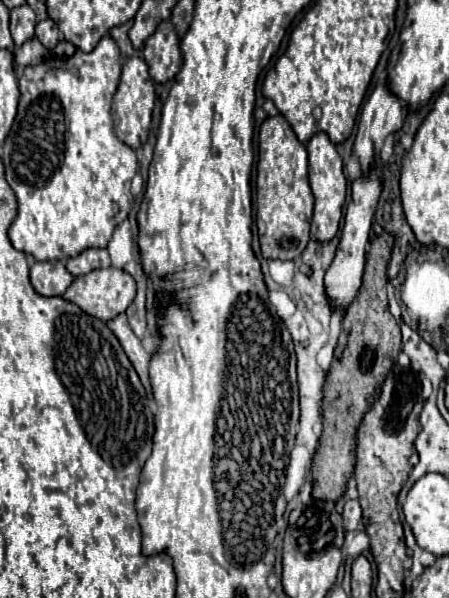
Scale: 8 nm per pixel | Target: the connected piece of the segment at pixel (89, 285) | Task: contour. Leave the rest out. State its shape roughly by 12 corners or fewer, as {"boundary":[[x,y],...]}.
{"boundary":[[118,268],[76,278],[64,300],[102,322],[132,304],[136,284]]}

